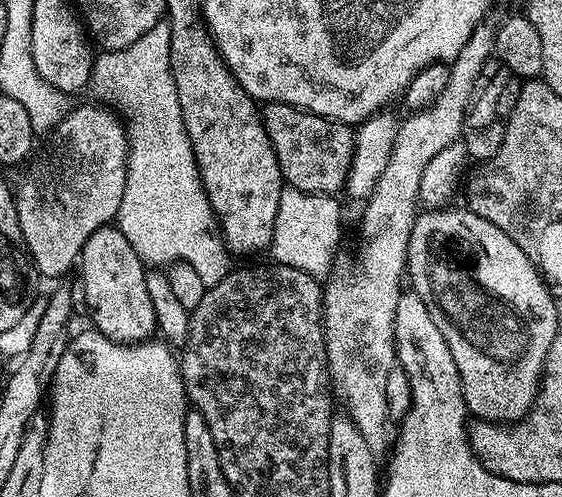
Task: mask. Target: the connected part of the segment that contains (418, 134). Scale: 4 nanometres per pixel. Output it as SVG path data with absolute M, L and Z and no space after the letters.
M484 18L473 30L469 42L461 46L461 54L457 54L457 58L450 61L449 83L445 86L445 91L437 98L437 102L433 102L422 112L411 112L408 120L402 121L399 138L389 158L389 166L385 166L381 178L377 178L377 186L373 194L362 205L363 217L359 220L359 261L344 272L332 271L323 288L323 337L327 343L329 380L333 385L334 395L338 399L340 396L344 406L347 407L344 408L346 415L350 416L353 423L361 430L365 442L369 442L372 452L376 454L382 454L383 451L386 453L393 444L391 400L387 397L387 391L391 388L391 371L396 371L397 368L395 355L397 302L401 289L404 287L402 284L405 284L409 238L415 225L415 217L421 211L419 198L421 176L425 171L425 166L428 166L435 154L460 139L467 123L467 108L471 105L475 87L479 79L485 75L486 68L483 67L486 66L487 59L492 59L495 51L496 27L496 21Z

